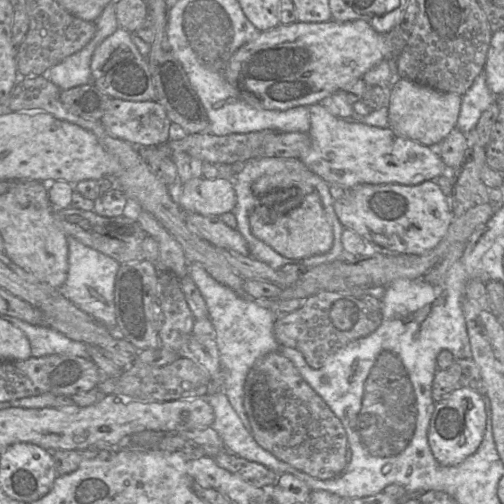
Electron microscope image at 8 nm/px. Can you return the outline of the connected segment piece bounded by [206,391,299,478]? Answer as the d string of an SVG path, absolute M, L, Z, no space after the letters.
M223 391L207 395L206 400L213 409L211 427L222 440L226 452L245 460L264 465L276 474L291 474L298 478L298 470L277 459L264 450L247 431Z

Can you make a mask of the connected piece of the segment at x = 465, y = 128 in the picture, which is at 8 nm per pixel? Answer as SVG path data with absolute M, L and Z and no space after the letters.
M484 71L474 80L471 87L461 96L461 108L456 129L467 135L477 125L482 113L496 101L487 86Z

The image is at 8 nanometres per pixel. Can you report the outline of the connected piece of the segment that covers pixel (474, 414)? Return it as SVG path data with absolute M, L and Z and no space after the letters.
M459 387L436 403L428 428L428 443L435 459L442 466L455 466L474 454L486 429L487 415L483 396Z

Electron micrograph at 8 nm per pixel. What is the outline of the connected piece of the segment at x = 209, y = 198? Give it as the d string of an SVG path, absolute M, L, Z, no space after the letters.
M195 178L176 185L168 186L171 197L178 203L180 208L187 212L195 212L204 216L220 216L232 212L236 205L236 192L231 180L216 178Z

